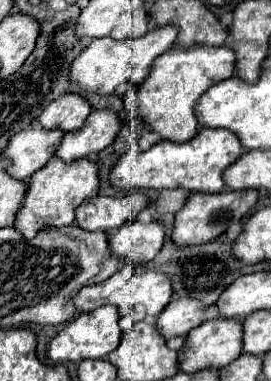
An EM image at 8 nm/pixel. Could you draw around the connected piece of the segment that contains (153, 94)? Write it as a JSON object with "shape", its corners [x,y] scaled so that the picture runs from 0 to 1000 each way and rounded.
{"shape":[[[638,121],[594,152],[579,152],[579,163],[565,163],[550,205],[520,220],[506,241],[513,304],[609,367],[683,373],[712,362],[734,336],[734,315],[720,299],[727,262],[764,241],[771,226],[823,215],[867,194],[867,157],[867,136],[845,121]]]}

